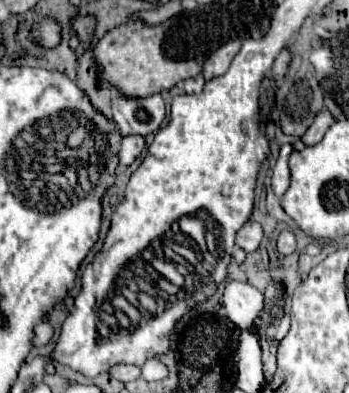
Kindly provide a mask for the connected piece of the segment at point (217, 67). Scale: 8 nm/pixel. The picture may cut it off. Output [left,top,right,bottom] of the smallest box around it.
[203,39,241,81]

